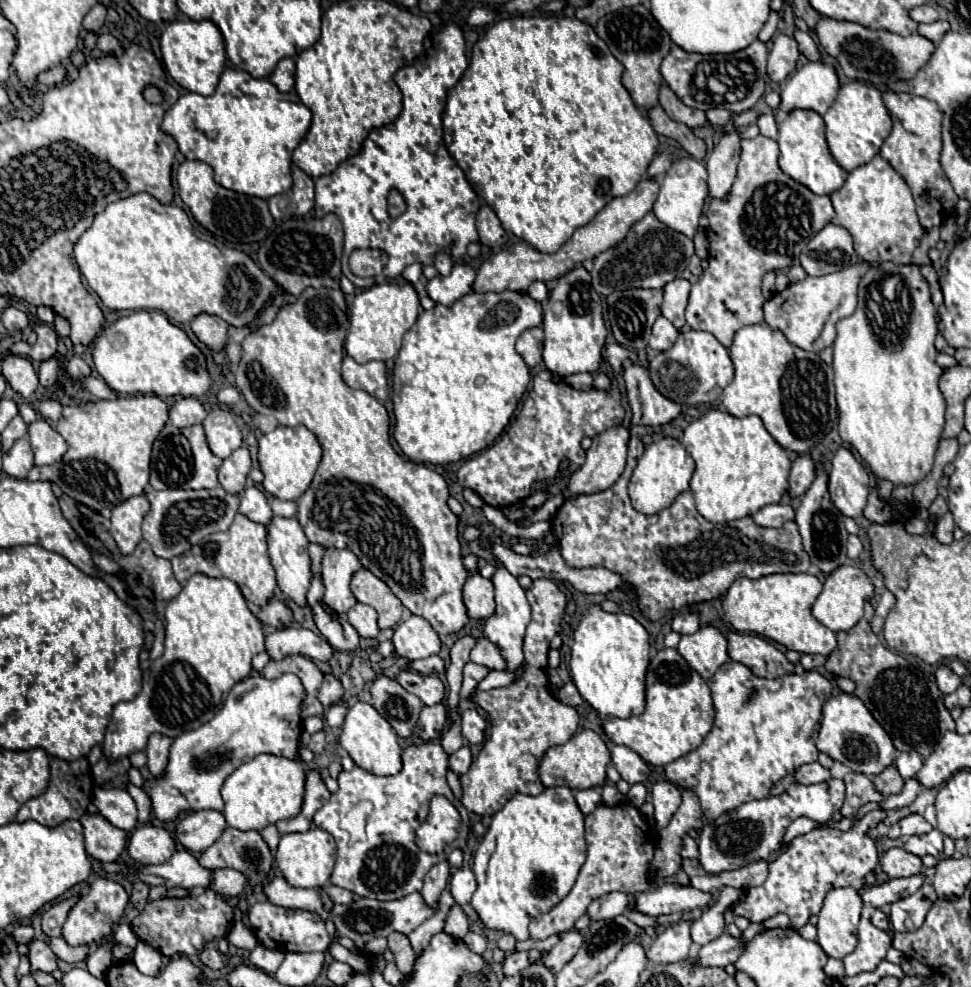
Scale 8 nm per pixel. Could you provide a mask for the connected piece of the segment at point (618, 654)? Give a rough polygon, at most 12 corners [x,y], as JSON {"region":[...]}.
{"region":[[587,608],[571,678],[599,716],[643,712],[649,634]]}

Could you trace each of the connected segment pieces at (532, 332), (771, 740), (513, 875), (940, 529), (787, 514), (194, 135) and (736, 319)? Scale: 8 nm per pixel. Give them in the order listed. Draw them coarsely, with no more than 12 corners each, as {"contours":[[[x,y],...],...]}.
{"contours":[[[525,330],[517,352],[527,366],[537,366],[543,352],[543,330]],[[729,660],[713,728],[669,762],[715,820],[817,760],[831,682]],[[567,786],[515,794],[473,858],[471,906],[527,940],[587,856]],[[951,512],[933,518],[933,536],[941,544],[953,542]],[[769,504],[751,518],[757,526],[779,528],[793,520],[787,504]],[[227,68],[161,130],[223,188],[291,188],[311,126],[295,92]],[[741,140],[731,200],[707,206],[709,266],[687,324],[725,348],[763,322],[761,278],[835,218]]]}

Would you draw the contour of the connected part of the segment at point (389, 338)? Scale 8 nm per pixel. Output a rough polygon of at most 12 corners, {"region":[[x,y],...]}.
{"region":[[409,282],[361,290],[347,354],[359,364],[395,358],[417,322]]}

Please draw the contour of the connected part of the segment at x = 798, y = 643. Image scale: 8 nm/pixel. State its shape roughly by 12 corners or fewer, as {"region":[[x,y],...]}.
{"region":[[811,574],[737,578],[723,610],[737,632],[829,656]]}

